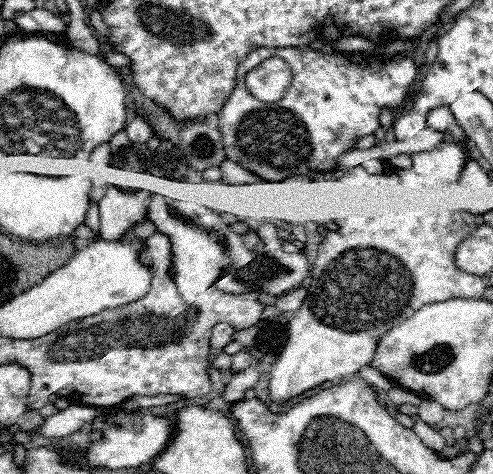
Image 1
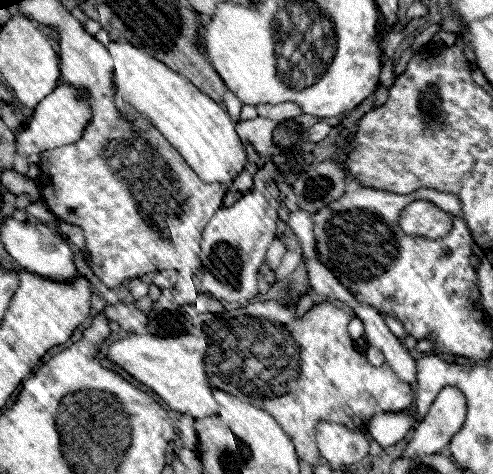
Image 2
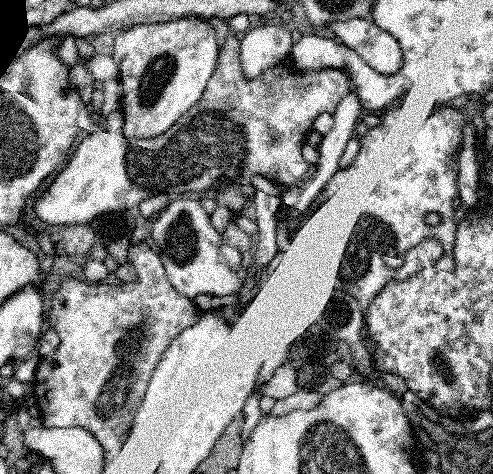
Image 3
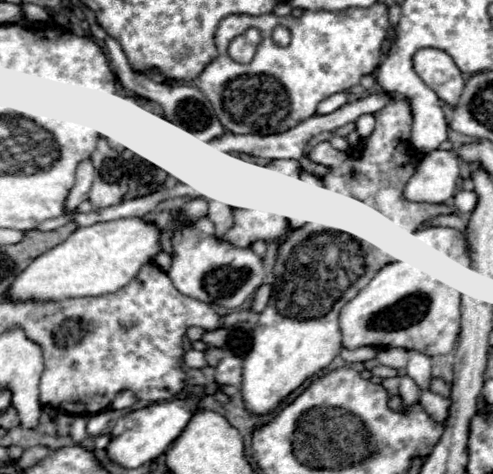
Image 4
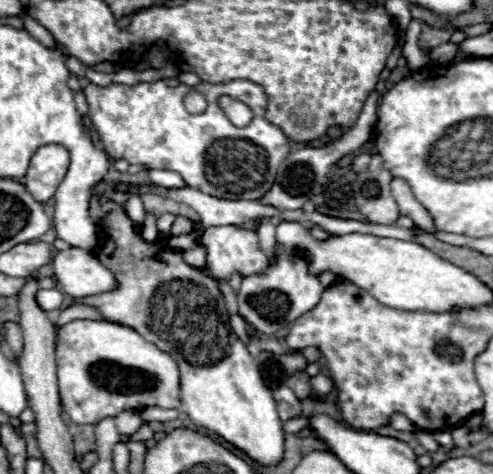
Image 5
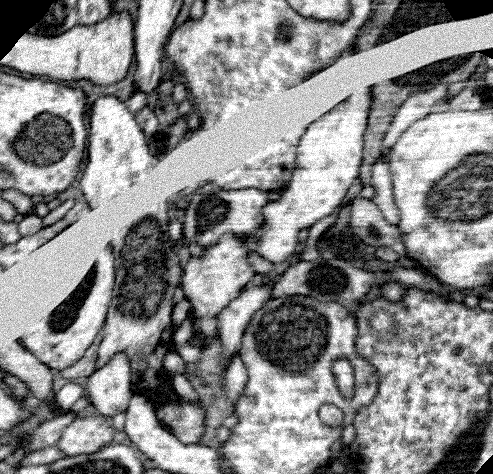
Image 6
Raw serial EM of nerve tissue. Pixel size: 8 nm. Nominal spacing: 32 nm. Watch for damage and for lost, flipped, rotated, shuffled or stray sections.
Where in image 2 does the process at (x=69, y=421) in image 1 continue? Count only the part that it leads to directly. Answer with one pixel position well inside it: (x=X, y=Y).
(x=10, y=182)

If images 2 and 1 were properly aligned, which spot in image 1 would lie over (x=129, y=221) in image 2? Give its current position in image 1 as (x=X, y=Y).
(x=149, y=355)

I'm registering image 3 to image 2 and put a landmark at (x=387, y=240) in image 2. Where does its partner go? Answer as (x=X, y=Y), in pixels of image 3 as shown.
(x=390, y=249)

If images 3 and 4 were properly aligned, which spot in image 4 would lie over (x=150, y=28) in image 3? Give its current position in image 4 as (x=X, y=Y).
(x=457, y=317)

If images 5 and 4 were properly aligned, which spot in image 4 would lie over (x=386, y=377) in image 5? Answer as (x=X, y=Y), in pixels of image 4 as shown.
(x=129, y=357)

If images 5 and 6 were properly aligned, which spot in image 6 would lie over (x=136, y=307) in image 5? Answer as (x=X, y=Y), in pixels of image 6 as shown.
(x=119, y=331)

